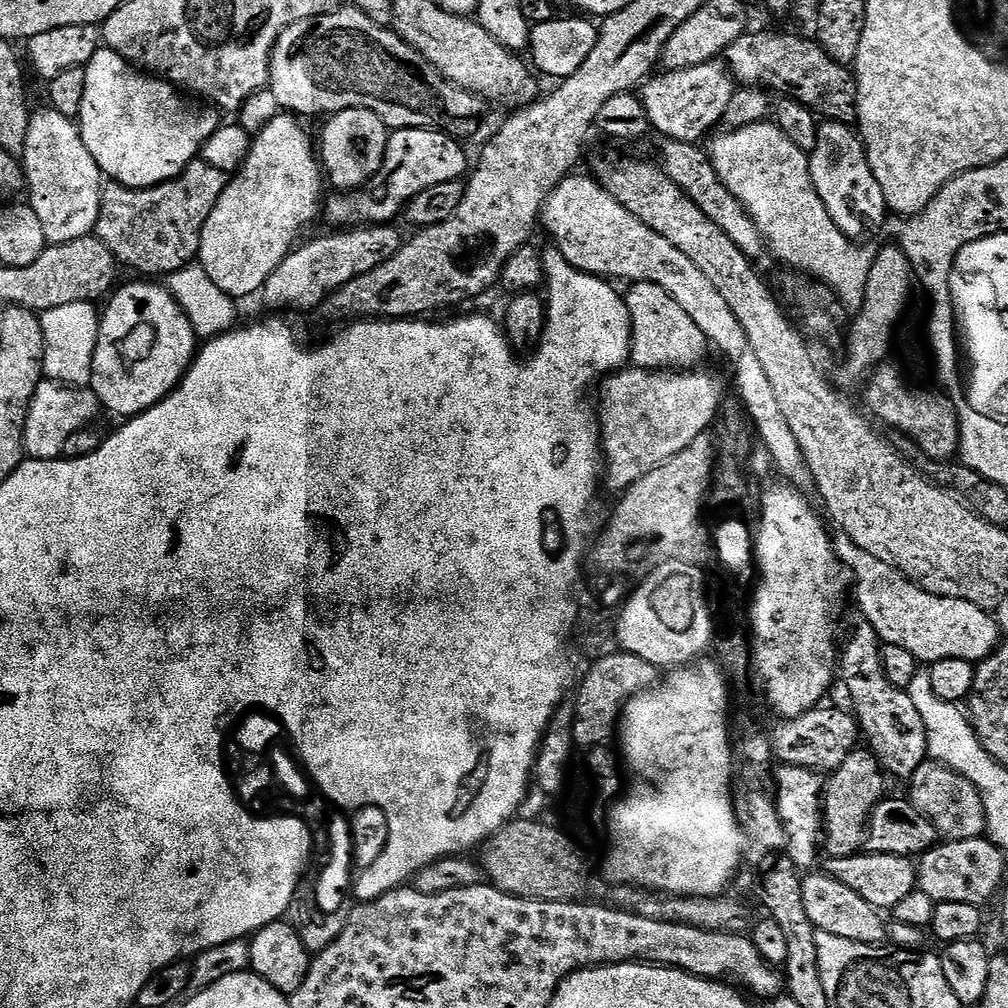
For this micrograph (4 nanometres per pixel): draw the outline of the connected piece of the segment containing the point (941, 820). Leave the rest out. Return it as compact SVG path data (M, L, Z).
M929 758L914 770L907 788L912 805L932 819L937 833L945 841L979 840L985 835L986 810L982 806L982 794L978 794L975 786L962 774Z

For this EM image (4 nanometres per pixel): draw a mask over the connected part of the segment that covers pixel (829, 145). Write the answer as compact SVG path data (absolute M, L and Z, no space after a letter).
M830 119L818 123L818 142L814 142L814 150L808 156L808 173L812 179L813 190L818 194L818 198L822 198L833 222L851 240L859 241L864 238L860 236L868 236L883 226L884 216L889 215L888 203L882 194L882 186L878 186L878 178L874 178L874 170L870 170L864 142L851 123Z

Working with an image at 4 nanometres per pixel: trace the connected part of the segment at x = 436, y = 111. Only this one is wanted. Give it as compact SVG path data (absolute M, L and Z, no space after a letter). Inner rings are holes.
M341 6L334 12L328 12L324 16L311 16L308 20L299 20L290 26L286 26L282 30L282 34L278 38L278 42L272 47L272 57L270 58L270 78L268 79L270 85L270 93L281 104L281 109L287 110L292 114L299 114L304 116L320 116L323 112L327 114L335 114L346 110L347 108L368 108L374 114L378 114L381 120L388 125L389 129L395 130L397 128L419 128L422 122L431 122L433 125L439 126L443 131L447 132L449 136L455 136L461 142L469 142L468 140L477 140L477 145L483 146L488 143L488 140L497 132L502 123L501 109L493 106L485 97L469 92L466 88L460 88L459 85L453 84L450 80L445 80L442 73L430 63L429 60L414 46L399 36L391 27L374 22L358 7L355 6Z

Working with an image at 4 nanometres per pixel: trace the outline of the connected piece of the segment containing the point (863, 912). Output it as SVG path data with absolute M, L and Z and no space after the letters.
M814 874L804 876L802 900L806 905L806 915L817 932L838 934L838 938L850 938L850 942L863 944L883 945L889 939L890 924L884 921L885 913L881 909L875 908L866 902L866 898L862 898L862 894L850 890L850 886L838 882L830 875L810 875Z

